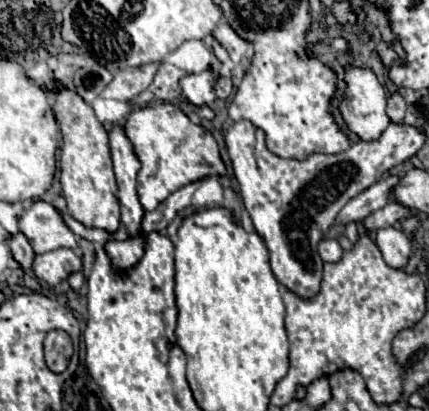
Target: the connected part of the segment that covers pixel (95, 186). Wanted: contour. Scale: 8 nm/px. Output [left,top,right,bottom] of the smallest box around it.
[54,90,120,234]

